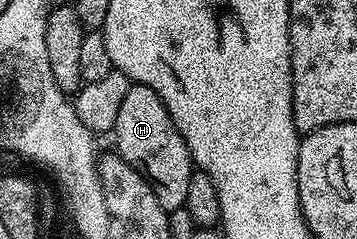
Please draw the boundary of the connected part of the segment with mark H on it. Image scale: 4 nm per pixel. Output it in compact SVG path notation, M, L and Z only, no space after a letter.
M132 84L125 92L125 101L117 111L117 124L113 131L114 149L120 158L143 175L153 188L161 208L173 211L187 205L189 176L193 169L191 153L173 120L167 106L161 104L157 92L148 86Z

